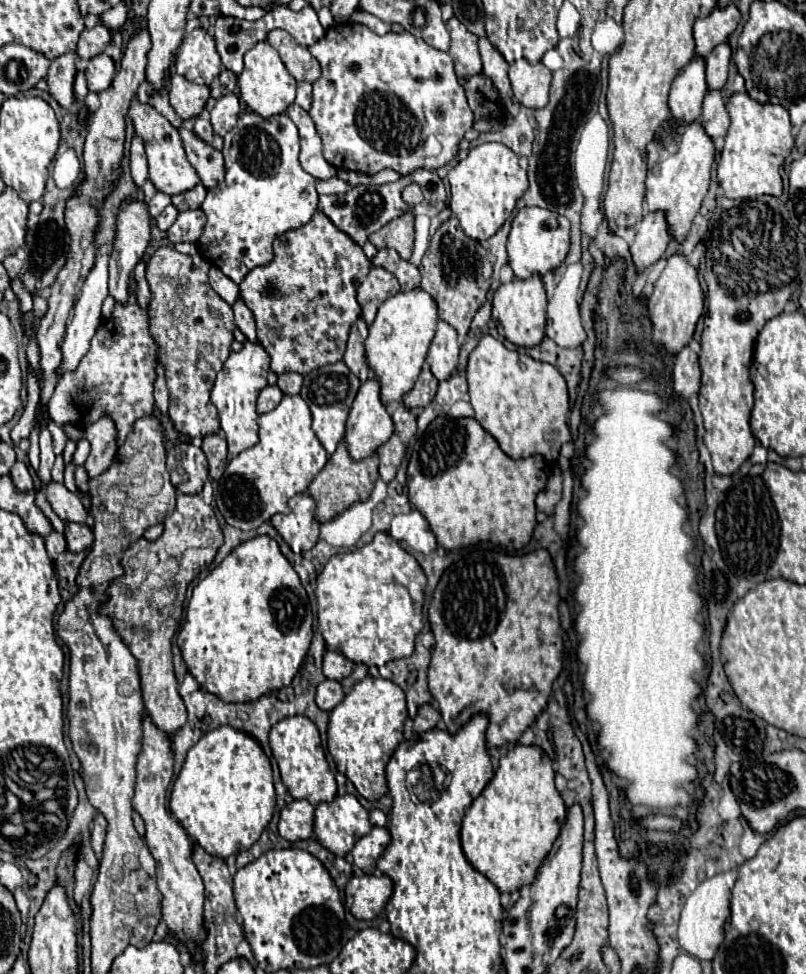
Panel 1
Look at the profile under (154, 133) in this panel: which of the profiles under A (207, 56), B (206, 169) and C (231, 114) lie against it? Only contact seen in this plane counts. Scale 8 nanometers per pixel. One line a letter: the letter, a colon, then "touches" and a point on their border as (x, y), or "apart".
A: apart
B: touches (186, 156)
C: apart

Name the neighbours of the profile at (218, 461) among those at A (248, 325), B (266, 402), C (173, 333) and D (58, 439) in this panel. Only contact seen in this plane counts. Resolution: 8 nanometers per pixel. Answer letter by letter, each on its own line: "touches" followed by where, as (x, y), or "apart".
A: apart
B: apart
C: touches (212, 433)
D: apart

